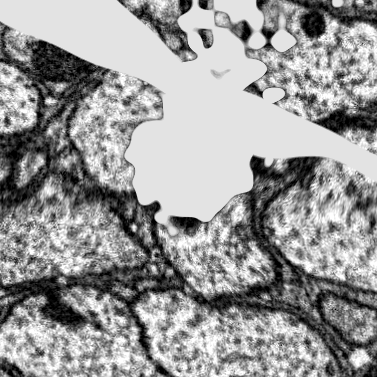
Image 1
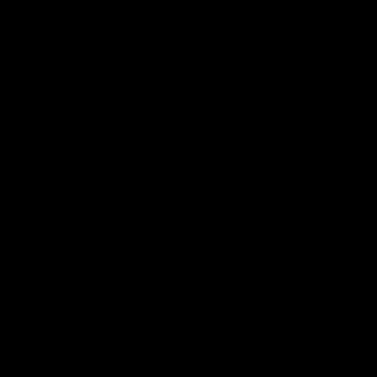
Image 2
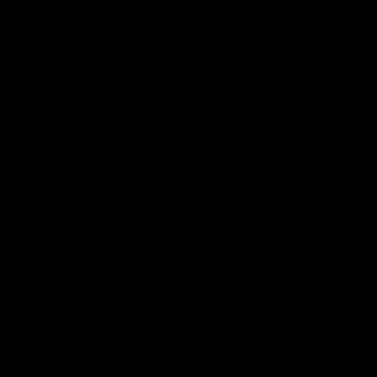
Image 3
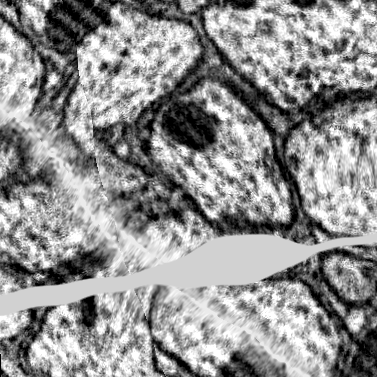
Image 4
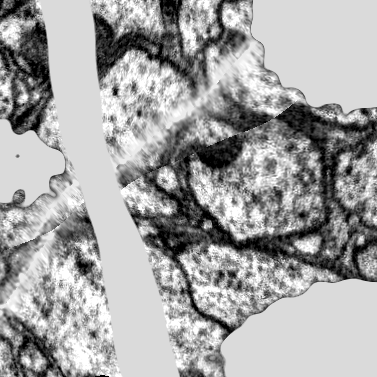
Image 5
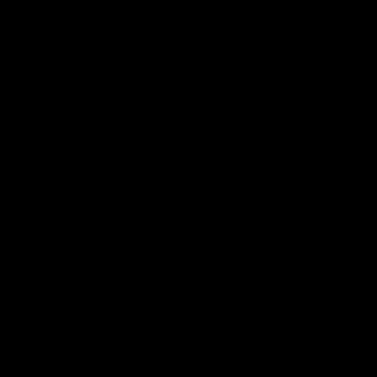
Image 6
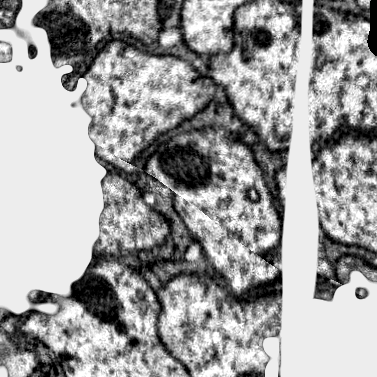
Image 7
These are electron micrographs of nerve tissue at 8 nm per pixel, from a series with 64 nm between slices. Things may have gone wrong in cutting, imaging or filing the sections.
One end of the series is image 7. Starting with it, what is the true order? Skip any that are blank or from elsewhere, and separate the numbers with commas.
7, 1, 4, 5

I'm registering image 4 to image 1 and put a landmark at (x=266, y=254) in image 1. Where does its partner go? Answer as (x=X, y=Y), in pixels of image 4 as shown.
(x=292, y=196)

